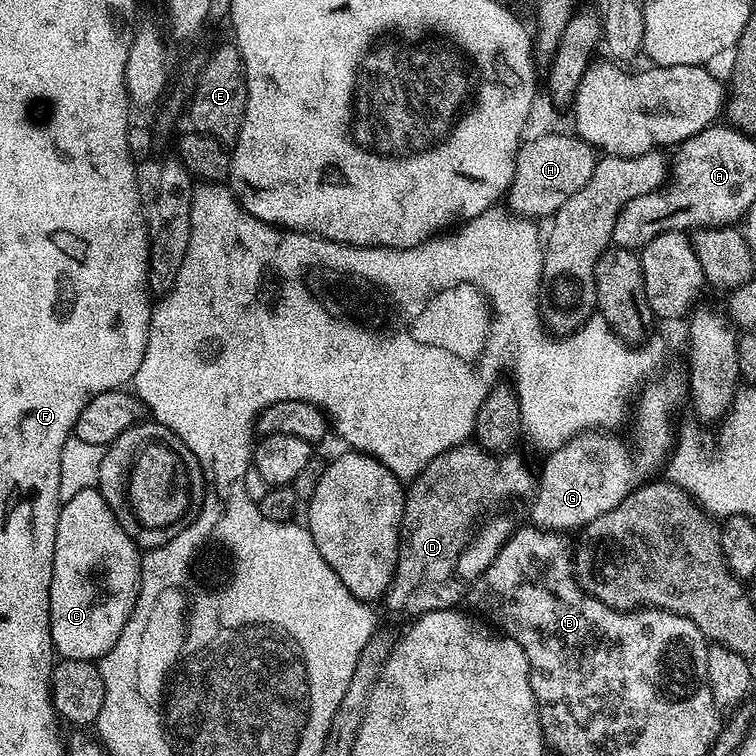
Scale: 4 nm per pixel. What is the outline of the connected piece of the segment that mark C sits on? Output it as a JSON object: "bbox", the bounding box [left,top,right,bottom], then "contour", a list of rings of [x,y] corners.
{"bbox":[50,487,141,662],"contour":[[[99,487],[82,490],[78,494],[74,494],[74,498],[61,503],[60,513],[58,514],[58,530],[54,538],[54,570],[50,582],[50,634],[52,635],[52,647],[57,657],[65,660],[90,660],[96,662],[110,651],[114,646],[114,642],[118,642],[118,634],[122,634],[122,626],[126,626],[126,622],[136,605],[136,595],[140,593],[141,555],[141,549],[130,538],[130,534],[126,534],[126,530],[122,530],[118,518],[114,518],[106,498],[102,498]]]}

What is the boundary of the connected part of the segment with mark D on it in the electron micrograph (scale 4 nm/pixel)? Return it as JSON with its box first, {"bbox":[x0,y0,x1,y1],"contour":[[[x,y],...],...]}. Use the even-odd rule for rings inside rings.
{"bbox":[386,444,534,618],"contour":[[[459,444],[438,454],[407,485],[396,575],[386,593],[392,612],[409,612],[409,617],[415,618],[424,612],[455,609],[462,600],[462,584],[454,575],[456,562],[483,512],[507,496],[527,497],[533,491],[534,472],[524,465],[522,457],[499,456],[479,446],[468,447]]]}

